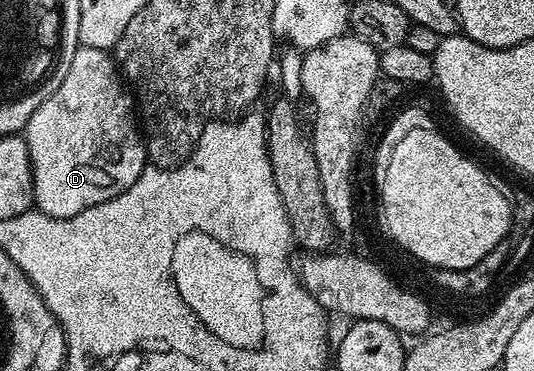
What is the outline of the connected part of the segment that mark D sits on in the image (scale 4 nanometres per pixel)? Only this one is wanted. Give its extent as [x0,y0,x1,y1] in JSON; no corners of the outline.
[24,46,148,219]

